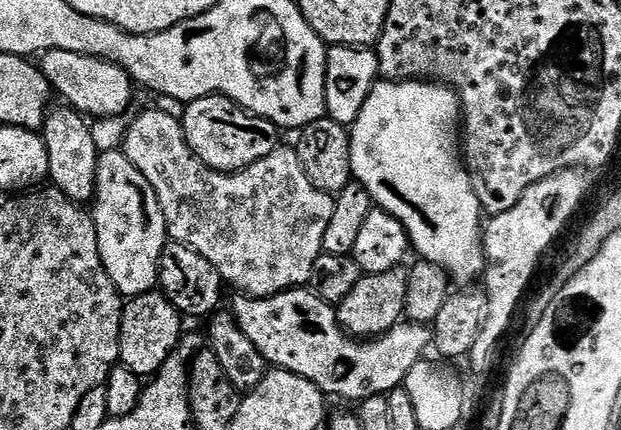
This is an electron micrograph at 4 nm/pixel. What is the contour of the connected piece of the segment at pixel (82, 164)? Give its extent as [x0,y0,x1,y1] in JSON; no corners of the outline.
[41,107,100,203]

